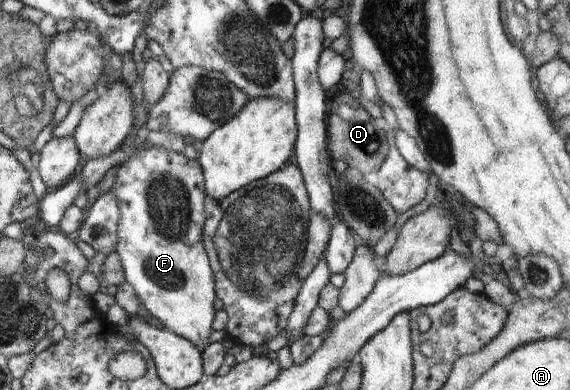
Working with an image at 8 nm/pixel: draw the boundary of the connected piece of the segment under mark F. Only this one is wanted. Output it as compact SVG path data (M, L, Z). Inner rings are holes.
M147 146L136 158L129 158L118 167L112 188L119 206L115 252L121 260L124 282L133 288L145 310L162 322L164 329L202 350L216 338L212 324L217 296L213 270L202 240L206 215L201 166L197 159L187 160L183 153Z

